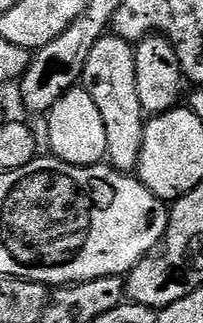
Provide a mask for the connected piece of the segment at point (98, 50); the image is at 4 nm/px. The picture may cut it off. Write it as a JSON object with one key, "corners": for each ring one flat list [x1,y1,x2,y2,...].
{"corners":[[107,32,88,52,88,64,84,64,81,85,92,96,100,117,104,120,104,136,108,136,106,158,109,165,127,172,133,171,140,160,142,141,148,121,142,113,140,95,136,92,135,43,129,42,118,34]]}

